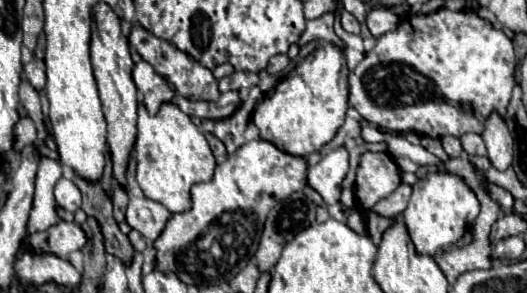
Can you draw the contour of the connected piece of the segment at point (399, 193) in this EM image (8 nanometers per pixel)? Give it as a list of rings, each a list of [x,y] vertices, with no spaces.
[[[402,183],[392,195],[388,195],[380,203],[376,203],[376,207],[372,207],[372,211],[376,211],[376,215],[384,215],[384,217],[400,217],[402,211],[406,209],[410,193],[412,193],[412,187]]]

